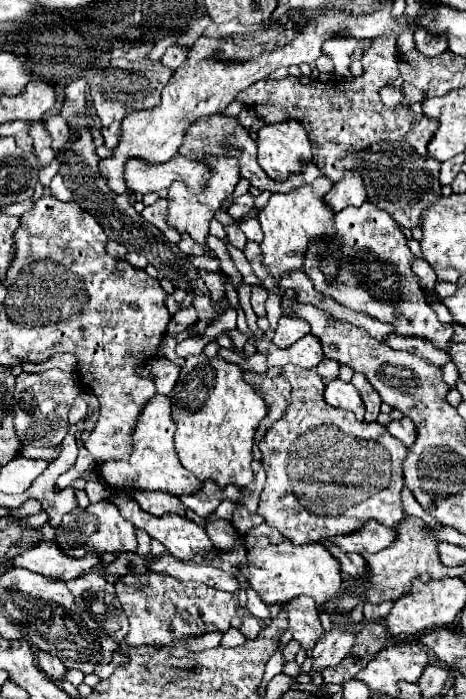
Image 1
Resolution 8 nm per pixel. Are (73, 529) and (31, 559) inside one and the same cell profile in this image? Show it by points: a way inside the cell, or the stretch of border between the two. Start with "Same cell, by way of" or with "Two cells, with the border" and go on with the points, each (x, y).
Two cells, with the border (52, 540), (71, 558), (81, 559), (88, 553), (97, 553), (100, 557)

